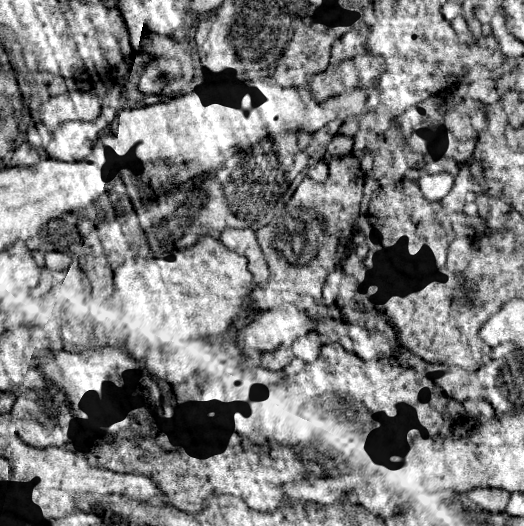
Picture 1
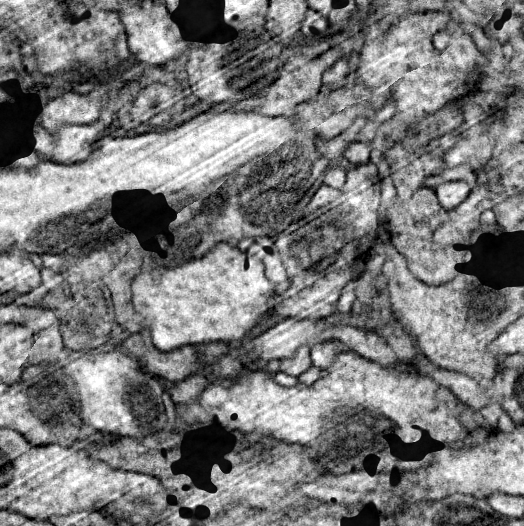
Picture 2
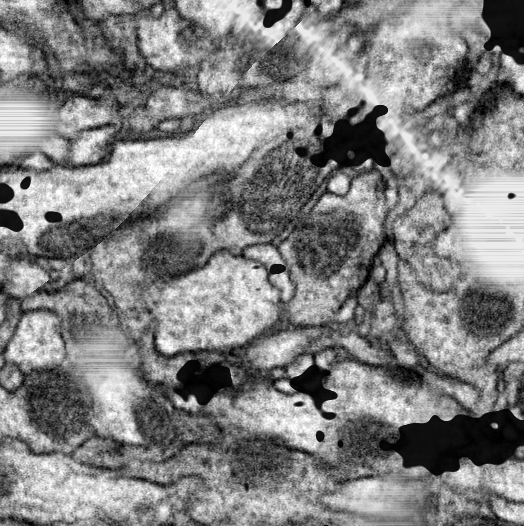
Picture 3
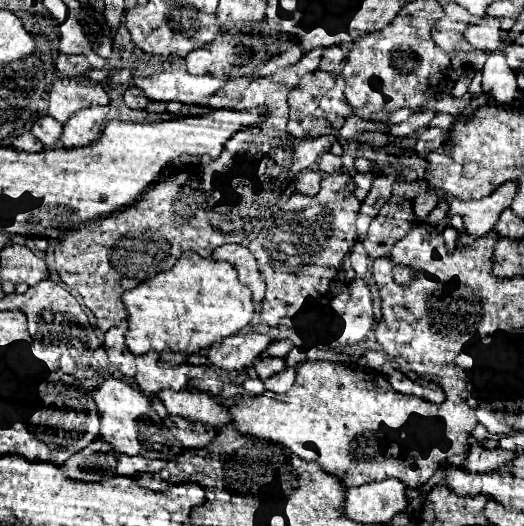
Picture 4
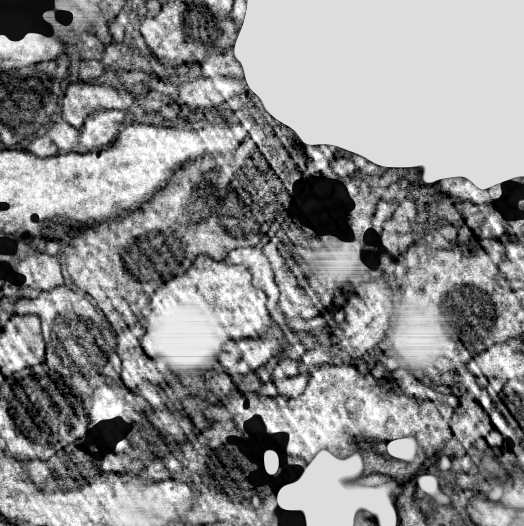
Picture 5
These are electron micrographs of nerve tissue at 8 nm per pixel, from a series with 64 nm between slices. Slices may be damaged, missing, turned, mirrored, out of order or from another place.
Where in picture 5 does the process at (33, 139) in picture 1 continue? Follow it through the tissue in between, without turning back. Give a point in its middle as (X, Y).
(67, 138)

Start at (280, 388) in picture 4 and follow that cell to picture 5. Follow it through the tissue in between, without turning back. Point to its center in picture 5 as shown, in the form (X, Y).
(293, 387)

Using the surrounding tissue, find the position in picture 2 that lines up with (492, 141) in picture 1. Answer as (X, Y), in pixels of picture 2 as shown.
(509, 148)

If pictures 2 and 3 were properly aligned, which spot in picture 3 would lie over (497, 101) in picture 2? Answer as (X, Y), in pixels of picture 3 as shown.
(487, 97)

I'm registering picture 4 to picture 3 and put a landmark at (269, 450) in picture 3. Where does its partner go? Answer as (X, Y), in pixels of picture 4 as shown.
(266, 458)

